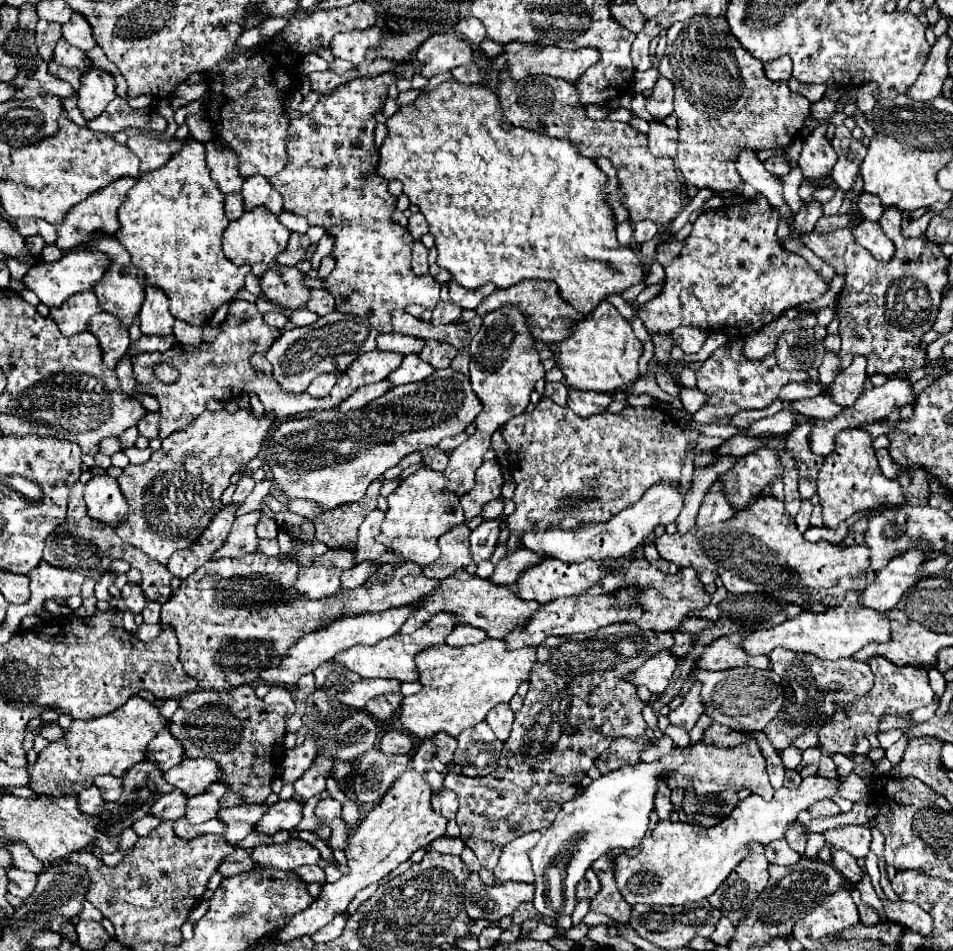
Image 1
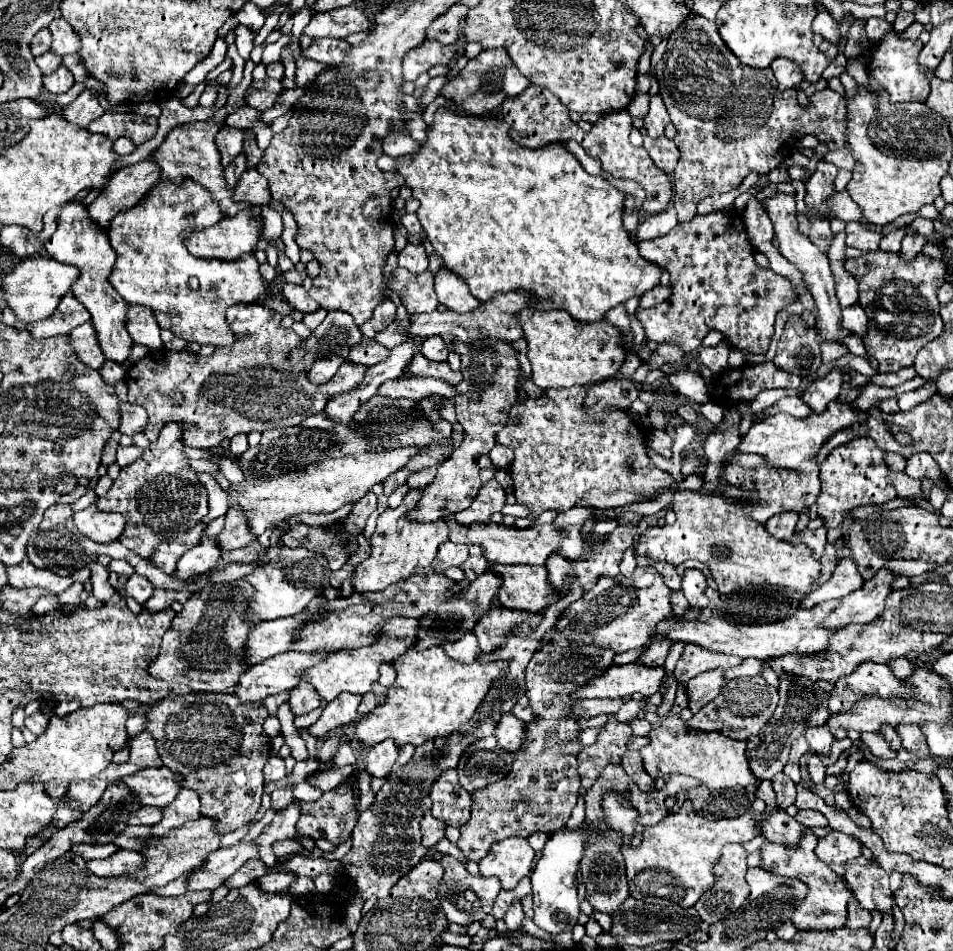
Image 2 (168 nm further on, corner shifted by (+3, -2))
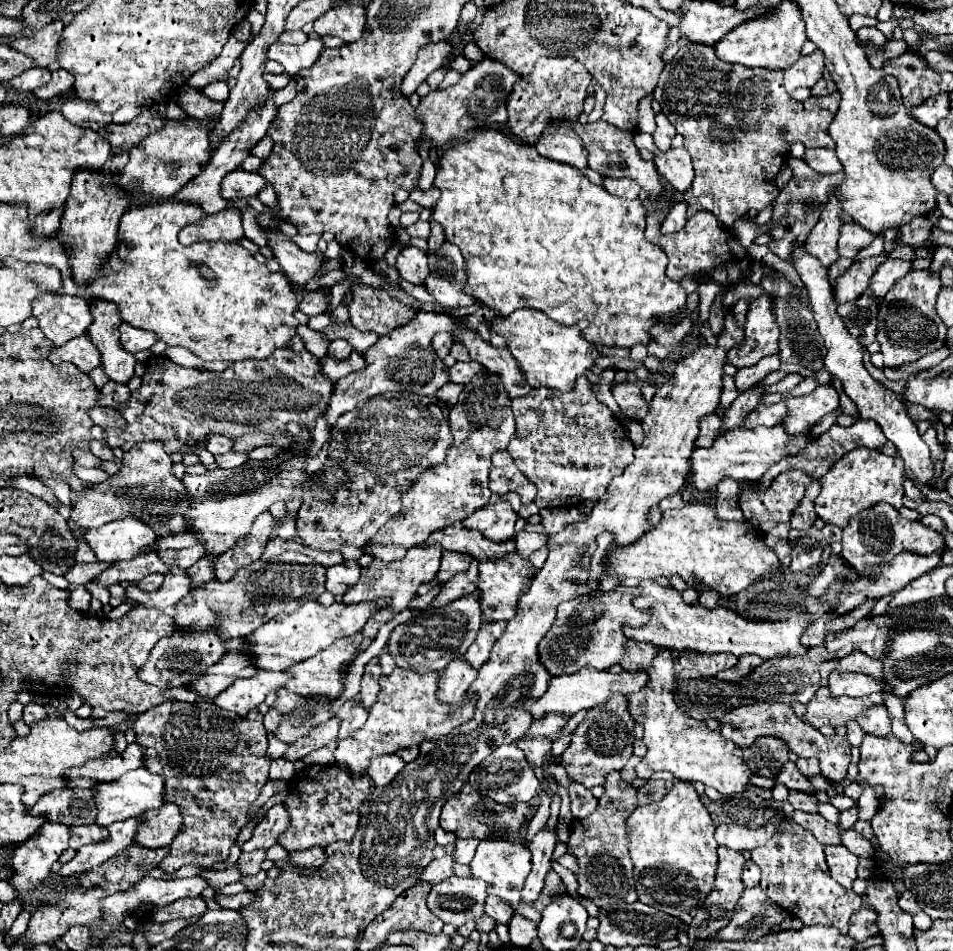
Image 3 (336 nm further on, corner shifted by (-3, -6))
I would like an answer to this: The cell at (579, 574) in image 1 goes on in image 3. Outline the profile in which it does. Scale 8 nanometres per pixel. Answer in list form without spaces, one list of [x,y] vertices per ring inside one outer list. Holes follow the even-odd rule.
[[[504,554],[498,560],[484,560],[478,564],[478,578],[480,578],[480,586],[476,586],[478,594],[480,594],[480,608],[482,608],[482,616],[490,622],[496,620],[510,620],[512,614],[516,614],[516,604],[518,604],[518,594],[522,590],[522,586],[530,580],[534,568],[532,564],[518,556],[518,554]]]

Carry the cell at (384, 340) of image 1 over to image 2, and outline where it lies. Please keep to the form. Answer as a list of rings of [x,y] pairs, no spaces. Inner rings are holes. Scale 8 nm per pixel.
[[[364,338],[358,346],[354,346],[354,350],[350,350],[348,360],[366,364],[366,366],[374,366],[374,364],[386,360],[388,356],[390,356],[390,350],[386,346],[382,346],[380,342],[372,340],[372,338]]]

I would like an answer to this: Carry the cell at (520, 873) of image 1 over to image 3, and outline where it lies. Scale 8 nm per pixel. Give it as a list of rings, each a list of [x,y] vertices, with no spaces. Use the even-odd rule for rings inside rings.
[[[480,840],[474,860],[470,862],[472,878],[482,878],[488,884],[488,894],[496,894],[516,908],[520,902],[520,890],[524,886],[526,876],[530,874],[530,854],[526,846],[510,844],[510,842],[494,842],[494,840]]]

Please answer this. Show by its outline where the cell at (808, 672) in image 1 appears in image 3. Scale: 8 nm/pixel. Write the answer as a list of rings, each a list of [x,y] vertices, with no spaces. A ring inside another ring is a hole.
[[[772,736],[759,737],[750,748],[736,751],[741,758],[743,753],[744,760],[756,758],[756,762],[760,762],[760,774],[766,778],[776,776],[788,760],[788,747],[782,740]]]

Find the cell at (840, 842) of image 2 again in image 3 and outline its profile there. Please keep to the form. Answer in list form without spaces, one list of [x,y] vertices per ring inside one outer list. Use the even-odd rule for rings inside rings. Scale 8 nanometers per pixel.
[[[826,846],[826,864],[830,876],[842,884],[846,890],[852,890],[852,882],[856,880],[856,866],[858,856],[854,856],[848,848],[840,846]]]

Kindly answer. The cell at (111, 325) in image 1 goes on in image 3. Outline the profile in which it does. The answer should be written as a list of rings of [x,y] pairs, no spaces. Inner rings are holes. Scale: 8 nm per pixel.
[[[82,336],[82,338],[76,338],[72,342],[66,342],[60,348],[52,348],[50,354],[48,354],[48,360],[52,364],[72,362],[84,374],[88,374],[88,372],[92,372],[94,368],[100,366],[100,354],[98,354],[96,346],[92,346],[88,336]]]

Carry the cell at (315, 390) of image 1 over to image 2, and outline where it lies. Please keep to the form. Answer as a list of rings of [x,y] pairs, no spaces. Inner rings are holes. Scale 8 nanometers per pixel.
[[[328,358],[326,362],[316,362],[310,370],[308,370],[308,380],[312,384],[326,384],[326,380],[330,380],[336,370],[340,368],[344,360],[342,358]]]

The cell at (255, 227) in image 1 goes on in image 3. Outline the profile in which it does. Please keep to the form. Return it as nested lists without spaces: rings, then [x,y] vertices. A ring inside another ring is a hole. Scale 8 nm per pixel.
[[[226,208],[226,210],[220,210],[218,214],[212,214],[208,218],[202,218],[194,224],[184,226],[178,232],[178,240],[184,246],[200,242],[200,240],[238,242],[238,238],[242,238],[242,234],[244,234],[244,230],[242,230],[240,210],[238,208]]]

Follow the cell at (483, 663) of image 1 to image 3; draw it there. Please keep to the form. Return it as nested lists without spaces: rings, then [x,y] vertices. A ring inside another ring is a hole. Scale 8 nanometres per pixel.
[[[396,668],[390,676],[380,676],[380,692],[376,702],[370,706],[366,724],[354,736],[336,742],[336,764],[364,774],[372,756],[392,754],[400,748],[418,746],[424,740],[440,740],[460,724],[468,722],[474,714],[476,696],[462,698],[458,704],[452,706],[444,706],[436,700],[438,678],[440,674],[412,674],[412,670],[400,668]]]

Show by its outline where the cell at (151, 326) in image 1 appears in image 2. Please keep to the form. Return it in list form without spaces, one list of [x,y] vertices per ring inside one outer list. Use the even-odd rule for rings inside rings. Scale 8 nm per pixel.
[[[130,306],[128,310],[128,332],[136,344],[158,350],[162,346],[160,326],[154,320],[154,312],[146,306]]]

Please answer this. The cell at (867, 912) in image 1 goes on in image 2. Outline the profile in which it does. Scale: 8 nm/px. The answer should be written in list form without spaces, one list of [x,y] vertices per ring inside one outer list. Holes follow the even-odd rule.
[[[850,898],[848,902],[848,922],[846,926],[852,928],[852,930],[858,930],[858,928],[866,928],[870,924],[872,916],[870,912],[862,910],[862,906],[858,906],[858,900],[856,898]]]

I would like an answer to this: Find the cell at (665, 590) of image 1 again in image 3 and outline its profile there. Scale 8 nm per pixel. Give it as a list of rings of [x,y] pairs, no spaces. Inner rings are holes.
[[[616,588],[612,594],[594,592],[590,596],[562,602],[558,606],[558,616],[552,628],[538,646],[538,658],[540,662],[544,662],[550,676],[576,672],[582,666],[608,670],[608,666],[618,664],[620,658],[624,658],[626,644],[622,626],[642,626],[648,620],[648,612],[636,610],[632,606],[632,598],[636,594],[640,594],[640,590],[636,588]]]

